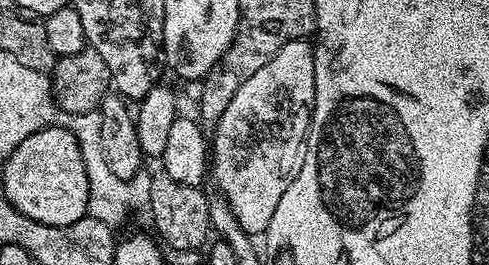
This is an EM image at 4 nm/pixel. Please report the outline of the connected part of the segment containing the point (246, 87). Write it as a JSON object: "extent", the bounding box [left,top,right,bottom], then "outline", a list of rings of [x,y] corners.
{"extent":[211,39,315,237],"outline":[[[308,39],[287,42],[256,74],[251,74],[239,86],[235,98],[223,110],[223,118],[211,132],[211,180],[217,183],[216,191],[231,206],[231,214],[248,236],[260,237],[271,226],[275,209],[283,194],[299,174],[305,161],[305,141],[309,134],[309,117],[313,114],[315,98],[315,58],[313,44]]]}

